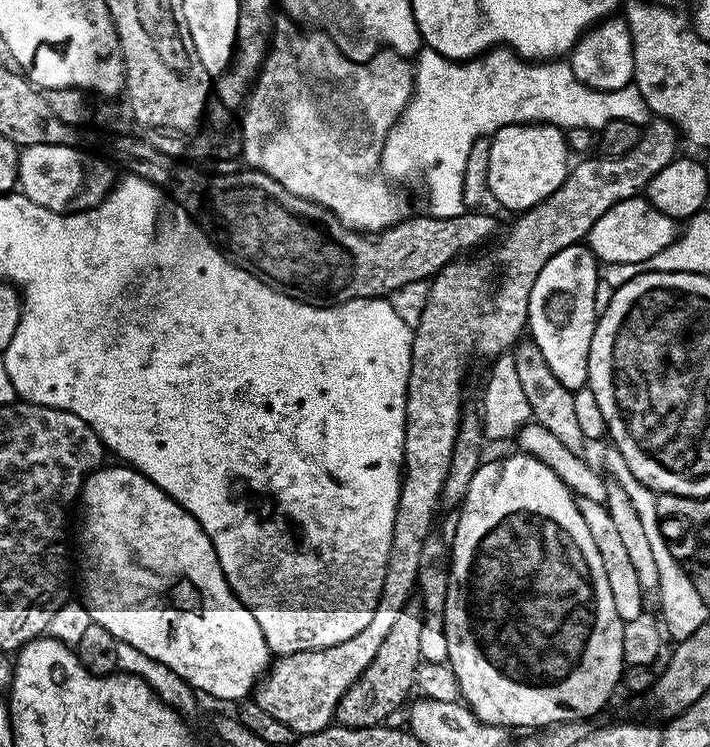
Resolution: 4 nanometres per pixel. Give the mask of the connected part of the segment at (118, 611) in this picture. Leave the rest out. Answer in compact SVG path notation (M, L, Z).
M101 466L84 479L82 505L84 504L84 596L82 603L88 609L93 621L99 622L110 634L114 634L117 642L140 648L146 658L154 658L154 662L162 662L162 666L170 666L178 678L182 678L194 690L205 692L216 700L243 701L253 695L258 681L270 667L270 653L266 646L266 638L262 638L262 626L254 619L254 614L232 592L232 587L220 569L216 551L212 548L212 539L200 528L200 523L180 507L172 497L167 496L155 482L146 478L131 466L108 468Z

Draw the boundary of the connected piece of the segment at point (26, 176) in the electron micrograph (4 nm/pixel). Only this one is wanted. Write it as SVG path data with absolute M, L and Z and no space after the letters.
M45 144L24 148L20 153L19 191L30 198L30 202L38 202L38 206L46 206L46 210L55 212L83 212L86 208L98 206L114 187L113 165L82 149L80 146Z

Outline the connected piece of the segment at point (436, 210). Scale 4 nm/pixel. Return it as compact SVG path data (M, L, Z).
M424 46L414 60L412 97L408 99L403 114L396 119L396 125L388 131L380 155L380 172L392 182L420 176L424 192L428 195L427 211L438 218L454 218L466 208L460 183L466 170L466 154L470 154L470 146L474 146L478 138L491 137L499 128L511 124L553 124L561 130L586 126L599 130L611 120L625 120L641 126L649 123L650 113L638 89L629 86L622 90L599 92L597 88L578 82L571 63L563 59L533 62L503 46L463 62L448 60L433 48Z

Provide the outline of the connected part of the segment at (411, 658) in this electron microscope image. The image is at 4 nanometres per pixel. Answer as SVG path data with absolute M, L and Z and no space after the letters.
M413 598L398 614L398 619L382 641L378 654L374 654L374 662L362 670L362 674L342 694L336 707L335 723L342 728L375 728L383 725L400 707L405 707L406 701L413 695L416 688L416 671L421 664L420 651L422 639L422 622L424 610L419 599Z

